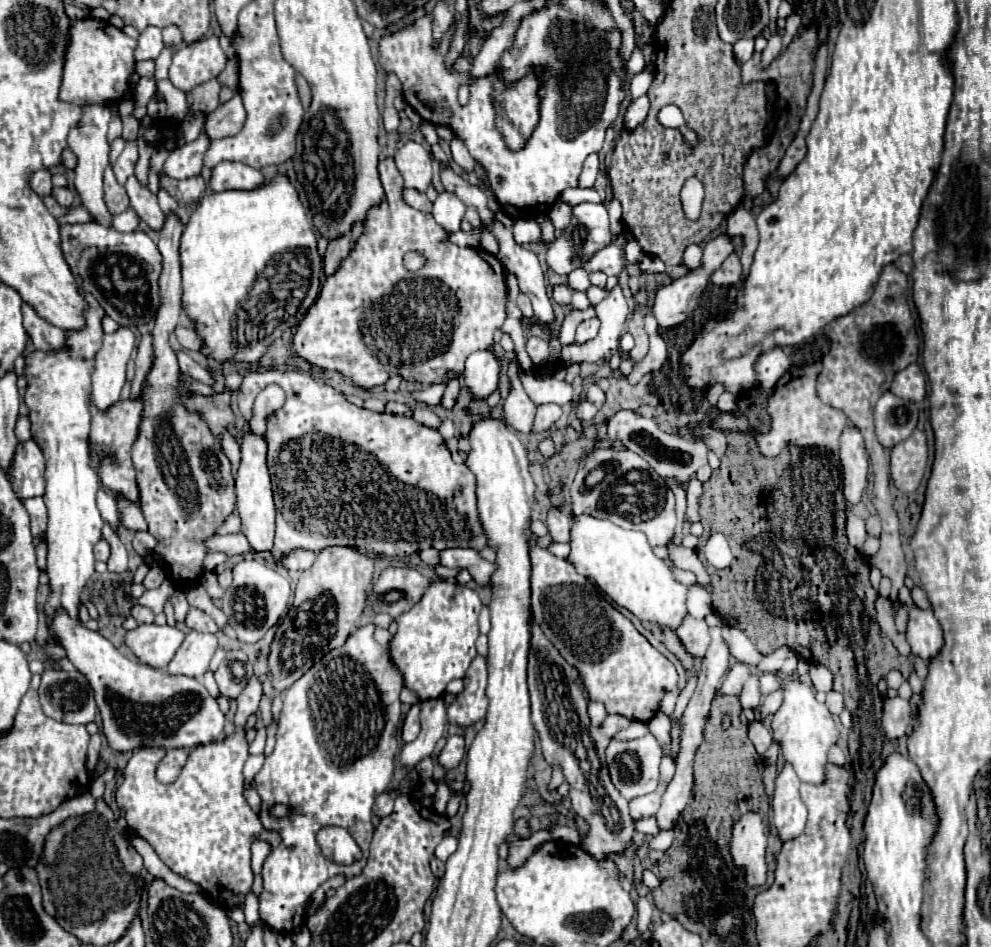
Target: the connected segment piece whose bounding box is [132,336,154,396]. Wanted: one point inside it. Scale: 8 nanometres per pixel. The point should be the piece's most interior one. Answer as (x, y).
(145, 360)

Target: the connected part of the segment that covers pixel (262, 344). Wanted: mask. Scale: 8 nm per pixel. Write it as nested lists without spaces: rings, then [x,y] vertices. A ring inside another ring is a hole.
[[[276,174],[272,180],[264,182],[262,186],[254,188],[254,190],[224,190],[224,192],[212,192],[208,196],[204,196],[196,208],[190,214],[190,220],[182,232],[182,240],[180,240],[180,260],[182,260],[182,308],[186,312],[186,316],[196,324],[196,332],[202,336],[204,340],[204,348],[202,354],[206,354],[208,358],[214,358],[218,362],[224,360],[236,360],[236,362],[256,362],[260,360],[260,356],[266,352],[266,346],[272,344],[286,328],[294,328],[304,314],[308,312],[308,308],[316,302],[318,292],[320,292],[320,274],[322,274],[322,258],[318,254],[318,236],[314,230],[312,220],[308,218],[298,190],[294,188],[292,180],[286,174]]]

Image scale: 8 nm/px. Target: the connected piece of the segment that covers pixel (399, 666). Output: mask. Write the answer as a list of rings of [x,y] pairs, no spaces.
[[[440,580],[438,584],[430,584],[426,596],[414,608],[396,618],[398,630],[390,640],[388,654],[396,670],[402,674],[406,688],[410,688],[422,702],[440,698],[450,680],[464,678],[476,656],[480,610],[482,602],[476,590]]]

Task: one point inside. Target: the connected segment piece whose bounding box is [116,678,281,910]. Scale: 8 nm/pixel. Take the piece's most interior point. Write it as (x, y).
(201, 827)

